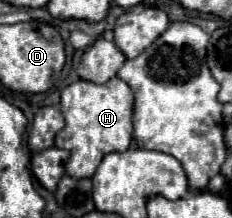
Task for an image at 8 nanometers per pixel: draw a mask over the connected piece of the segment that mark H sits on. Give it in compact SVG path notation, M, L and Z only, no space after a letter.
M111 78L105 84L77 80L61 92L61 114L65 128L55 136L55 146L69 150L71 158L65 172L75 178L91 178L105 154L123 152L129 148L133 132L133 92L121 78Z

